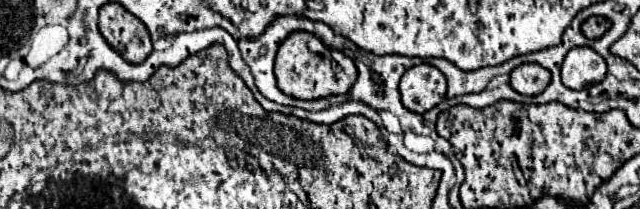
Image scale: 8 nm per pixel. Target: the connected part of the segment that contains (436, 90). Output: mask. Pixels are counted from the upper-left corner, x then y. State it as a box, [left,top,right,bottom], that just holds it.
[400,63,446,113]

